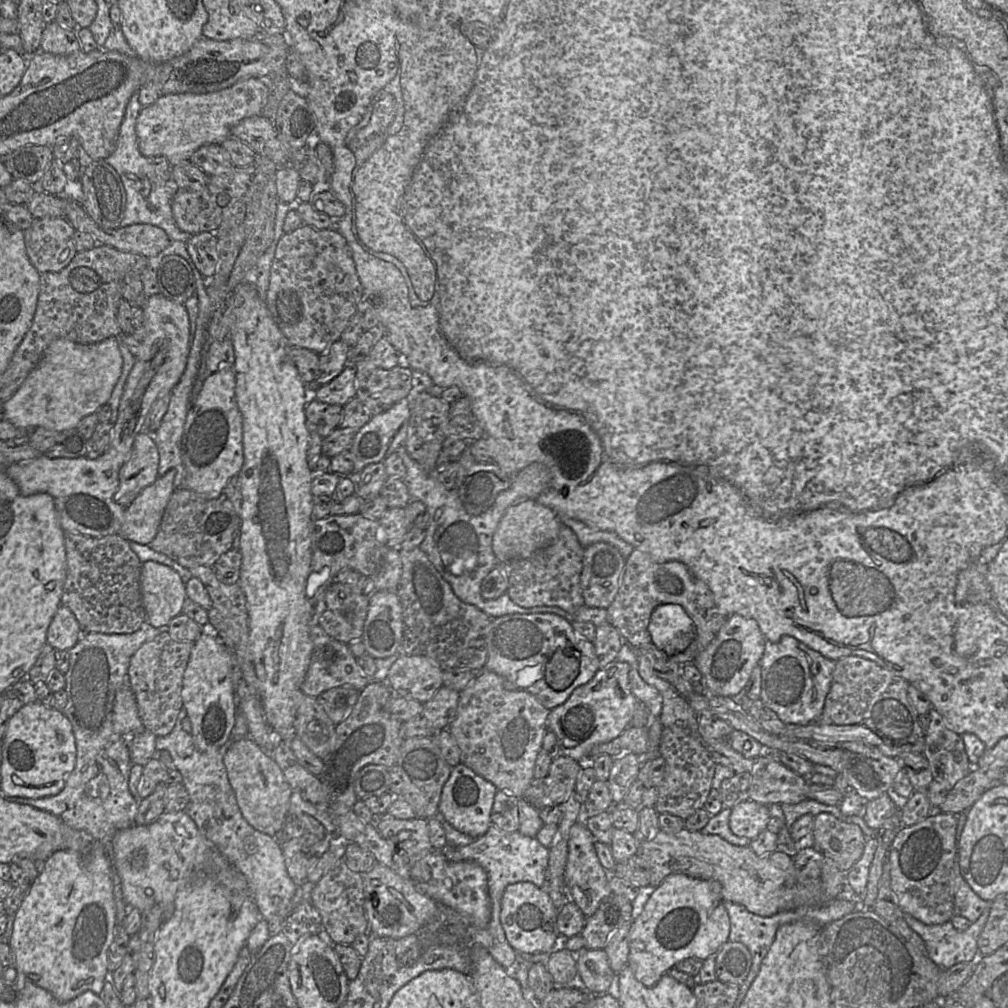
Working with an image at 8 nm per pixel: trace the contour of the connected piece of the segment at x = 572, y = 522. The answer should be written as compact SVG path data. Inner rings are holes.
M559 516L559 518L562 524L573 530L580 544L585 548L597 542L606 542L616 547L625 559L627 559L634 550L631 544L624 541L614 532L592 528L582 521L567 516Z

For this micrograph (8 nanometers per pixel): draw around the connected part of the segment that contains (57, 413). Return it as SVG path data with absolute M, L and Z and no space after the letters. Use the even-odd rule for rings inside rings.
M121 335L94 344L55 339L16 393L3 403L4 416L18 429L43 427L57 432L76 429L84 417L96 413L111 397L123 366L120 340Z

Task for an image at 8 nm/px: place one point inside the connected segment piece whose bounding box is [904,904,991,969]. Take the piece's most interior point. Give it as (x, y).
(946, 946)

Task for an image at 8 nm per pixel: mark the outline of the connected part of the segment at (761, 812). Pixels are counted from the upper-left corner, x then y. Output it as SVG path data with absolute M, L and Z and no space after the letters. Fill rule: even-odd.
M742 799L731 808L729 827L735 835L753 840L767 829L769 818L768 805Z

